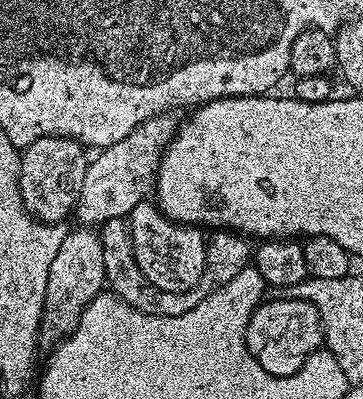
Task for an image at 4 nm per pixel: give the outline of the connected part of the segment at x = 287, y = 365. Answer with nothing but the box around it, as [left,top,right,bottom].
[246,299,324,377]

